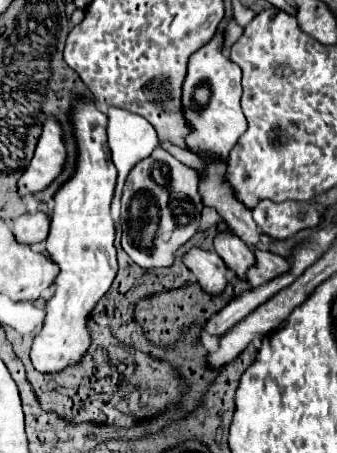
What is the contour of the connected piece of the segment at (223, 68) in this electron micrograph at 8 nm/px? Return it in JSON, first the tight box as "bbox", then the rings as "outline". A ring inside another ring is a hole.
{"bbox":[181,32,247,160],"outline":[[[217,32],[217,36],[213,36],[213,40],[201,48],[201,52],[195,52],[189,58],[187,76],[183,82],[181,104],[183,104],[187,126],[191,128],[191,132],[185,136],[185,146],[189,152],[201,156],[203,160],[207,160],[207,158],[223,158],[225,160],[229,156],[231,148],[241,138],[241,134],[247,130],[247,120],[241,112],[241,104],[239,104],[239,100],[241,100],[241,72],[239,72],[239,66],[233,64],[225,56],[225,52],[221,50],[221,42],[223,42],[223,38]],[[201,84],[209,86],[211,98],[205,108],[195,112],[195,110],[191,110],[193,92]]]}

